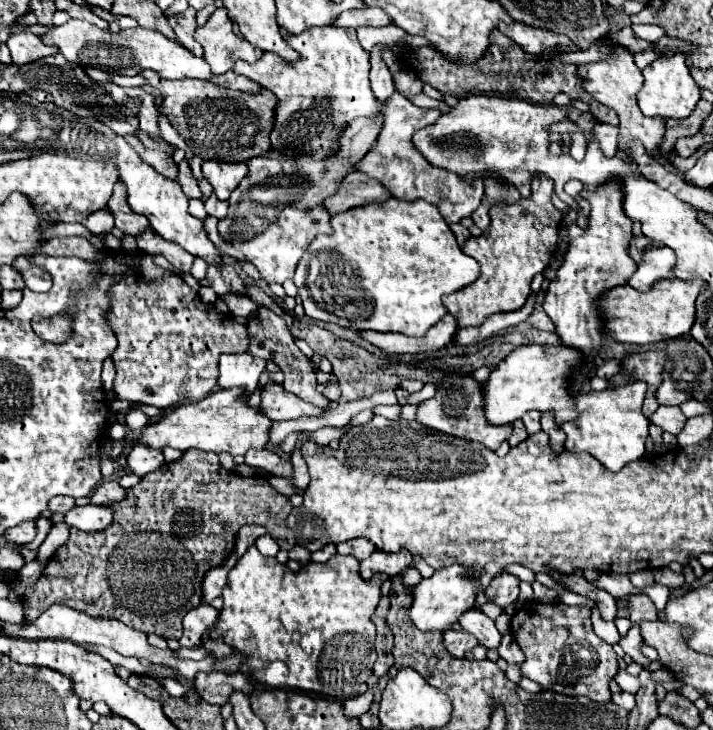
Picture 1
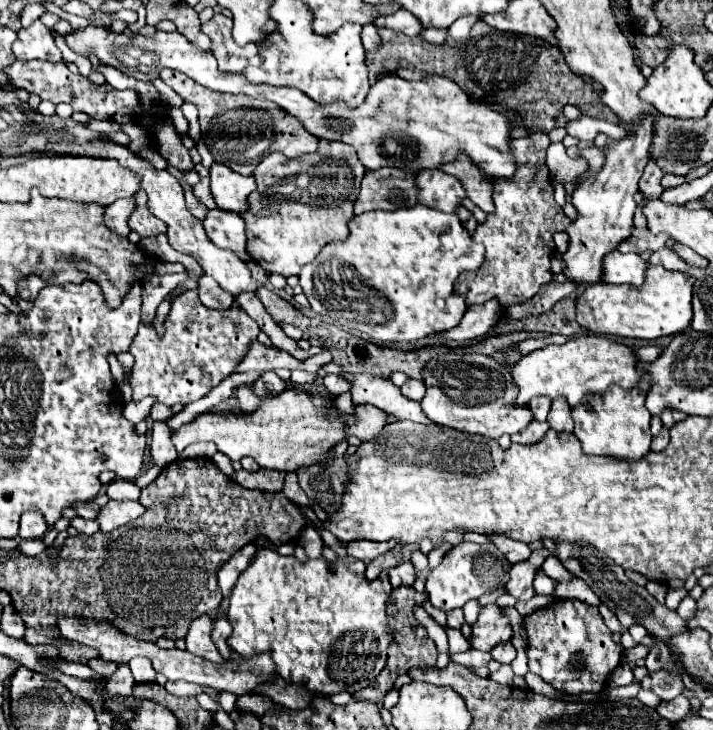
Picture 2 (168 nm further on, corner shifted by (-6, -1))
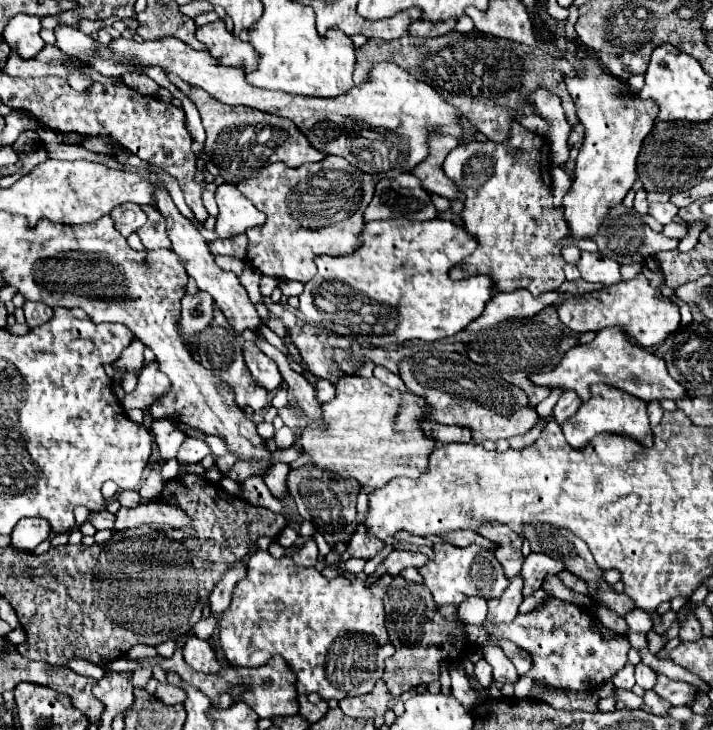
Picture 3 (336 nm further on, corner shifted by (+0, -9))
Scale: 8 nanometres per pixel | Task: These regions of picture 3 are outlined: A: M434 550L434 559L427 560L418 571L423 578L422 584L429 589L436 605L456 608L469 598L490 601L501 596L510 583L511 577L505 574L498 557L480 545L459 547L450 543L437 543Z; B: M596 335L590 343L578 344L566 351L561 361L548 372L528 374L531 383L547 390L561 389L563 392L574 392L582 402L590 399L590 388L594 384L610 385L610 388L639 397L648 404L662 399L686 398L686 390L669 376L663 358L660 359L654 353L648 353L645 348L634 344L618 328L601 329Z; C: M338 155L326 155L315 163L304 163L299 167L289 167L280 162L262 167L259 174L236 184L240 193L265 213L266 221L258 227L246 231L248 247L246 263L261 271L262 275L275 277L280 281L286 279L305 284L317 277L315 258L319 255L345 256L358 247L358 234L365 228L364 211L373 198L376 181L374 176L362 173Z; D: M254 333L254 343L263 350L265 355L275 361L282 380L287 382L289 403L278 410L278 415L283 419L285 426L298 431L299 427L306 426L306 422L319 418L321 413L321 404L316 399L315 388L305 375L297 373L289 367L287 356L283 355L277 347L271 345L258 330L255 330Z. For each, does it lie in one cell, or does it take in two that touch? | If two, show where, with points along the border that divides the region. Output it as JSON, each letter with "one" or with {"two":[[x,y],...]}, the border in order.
{"A":"one","B":"one","C":"one","D":"one"}

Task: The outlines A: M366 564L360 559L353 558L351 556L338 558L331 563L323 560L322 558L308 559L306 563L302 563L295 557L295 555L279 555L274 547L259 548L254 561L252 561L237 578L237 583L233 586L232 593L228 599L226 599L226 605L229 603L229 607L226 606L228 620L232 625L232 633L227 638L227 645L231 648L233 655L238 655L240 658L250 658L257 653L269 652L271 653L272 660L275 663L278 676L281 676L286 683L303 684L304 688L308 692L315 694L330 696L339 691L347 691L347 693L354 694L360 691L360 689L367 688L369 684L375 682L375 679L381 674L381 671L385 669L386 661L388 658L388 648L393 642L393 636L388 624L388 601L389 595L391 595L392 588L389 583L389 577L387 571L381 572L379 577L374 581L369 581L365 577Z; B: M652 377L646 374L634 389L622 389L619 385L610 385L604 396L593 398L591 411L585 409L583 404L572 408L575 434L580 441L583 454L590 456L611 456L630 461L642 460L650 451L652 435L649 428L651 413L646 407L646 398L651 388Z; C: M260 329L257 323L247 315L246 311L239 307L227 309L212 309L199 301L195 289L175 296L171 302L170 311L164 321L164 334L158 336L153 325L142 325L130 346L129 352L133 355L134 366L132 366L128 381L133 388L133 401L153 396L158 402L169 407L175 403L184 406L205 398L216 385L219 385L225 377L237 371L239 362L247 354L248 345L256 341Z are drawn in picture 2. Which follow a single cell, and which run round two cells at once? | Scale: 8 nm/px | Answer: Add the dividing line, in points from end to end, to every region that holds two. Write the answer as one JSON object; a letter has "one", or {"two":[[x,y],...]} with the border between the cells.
{"A":"one","B":"one","C":"one"}

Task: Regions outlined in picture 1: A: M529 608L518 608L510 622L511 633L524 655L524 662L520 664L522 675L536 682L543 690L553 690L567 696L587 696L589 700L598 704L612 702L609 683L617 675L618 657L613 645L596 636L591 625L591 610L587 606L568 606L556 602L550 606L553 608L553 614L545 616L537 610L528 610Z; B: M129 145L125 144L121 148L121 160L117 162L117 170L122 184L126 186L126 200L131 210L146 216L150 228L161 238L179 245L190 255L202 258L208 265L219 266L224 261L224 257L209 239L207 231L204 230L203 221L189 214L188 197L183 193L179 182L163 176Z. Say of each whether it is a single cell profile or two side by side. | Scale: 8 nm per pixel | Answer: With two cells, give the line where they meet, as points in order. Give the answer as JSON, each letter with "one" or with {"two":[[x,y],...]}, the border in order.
{"A":"one","B":"one"}

